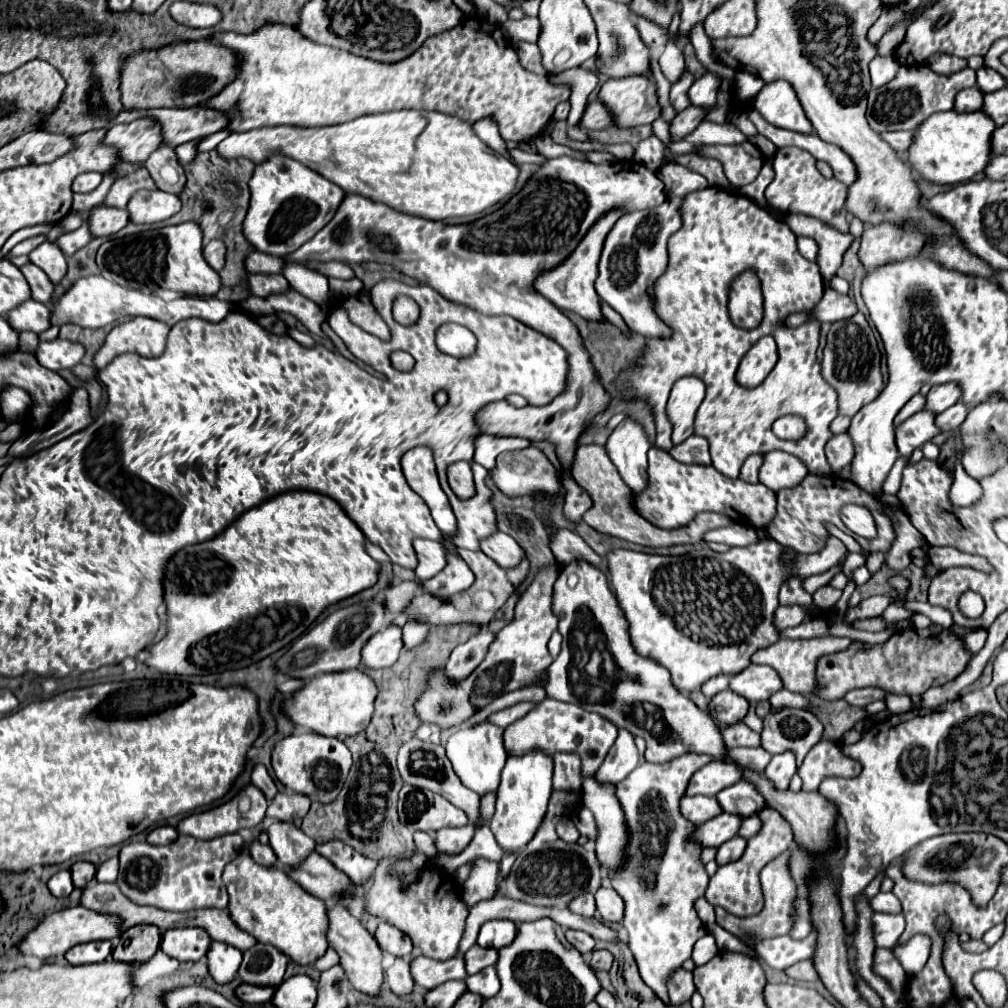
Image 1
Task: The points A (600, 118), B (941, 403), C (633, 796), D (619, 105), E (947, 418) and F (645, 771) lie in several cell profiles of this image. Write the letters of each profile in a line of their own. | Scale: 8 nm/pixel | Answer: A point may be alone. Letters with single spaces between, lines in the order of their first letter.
A
B
C F
D
E

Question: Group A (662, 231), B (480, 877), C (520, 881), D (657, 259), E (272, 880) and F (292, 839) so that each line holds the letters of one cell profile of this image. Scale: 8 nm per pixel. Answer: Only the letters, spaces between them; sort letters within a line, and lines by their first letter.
A D
B
C
E
F

